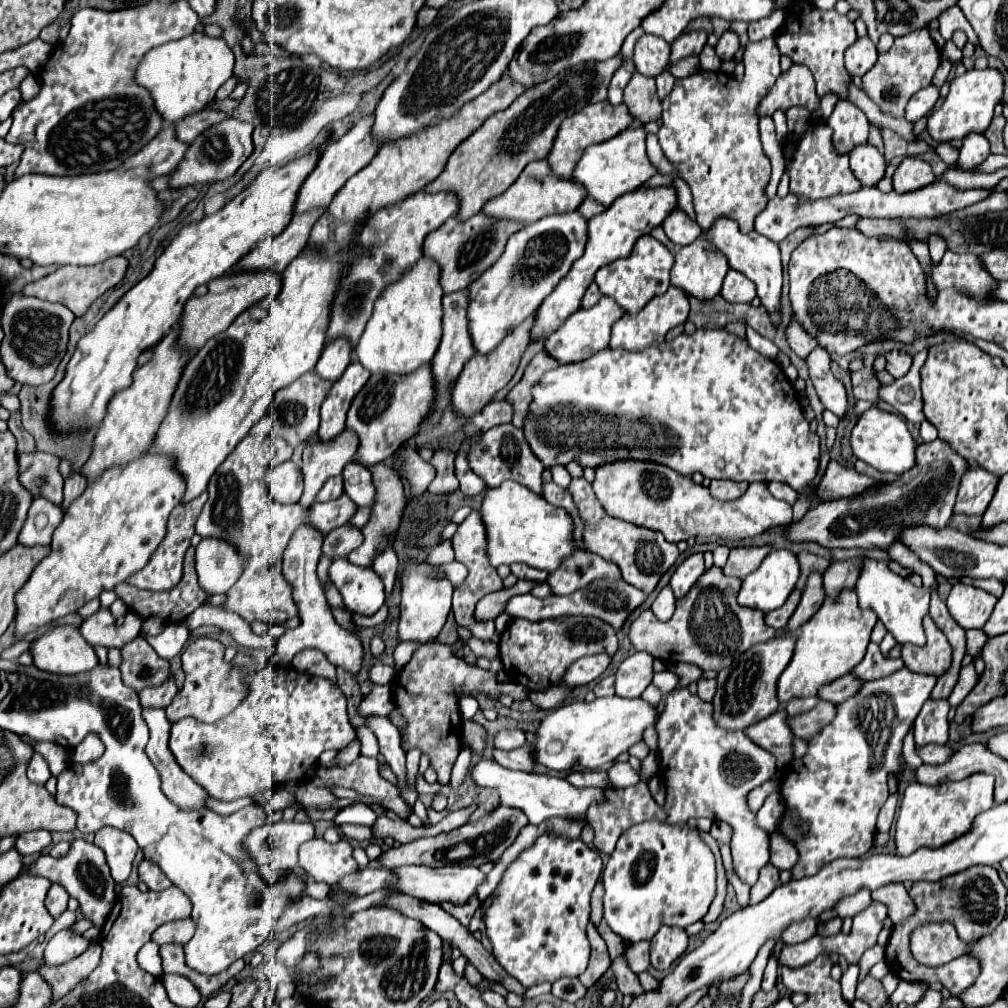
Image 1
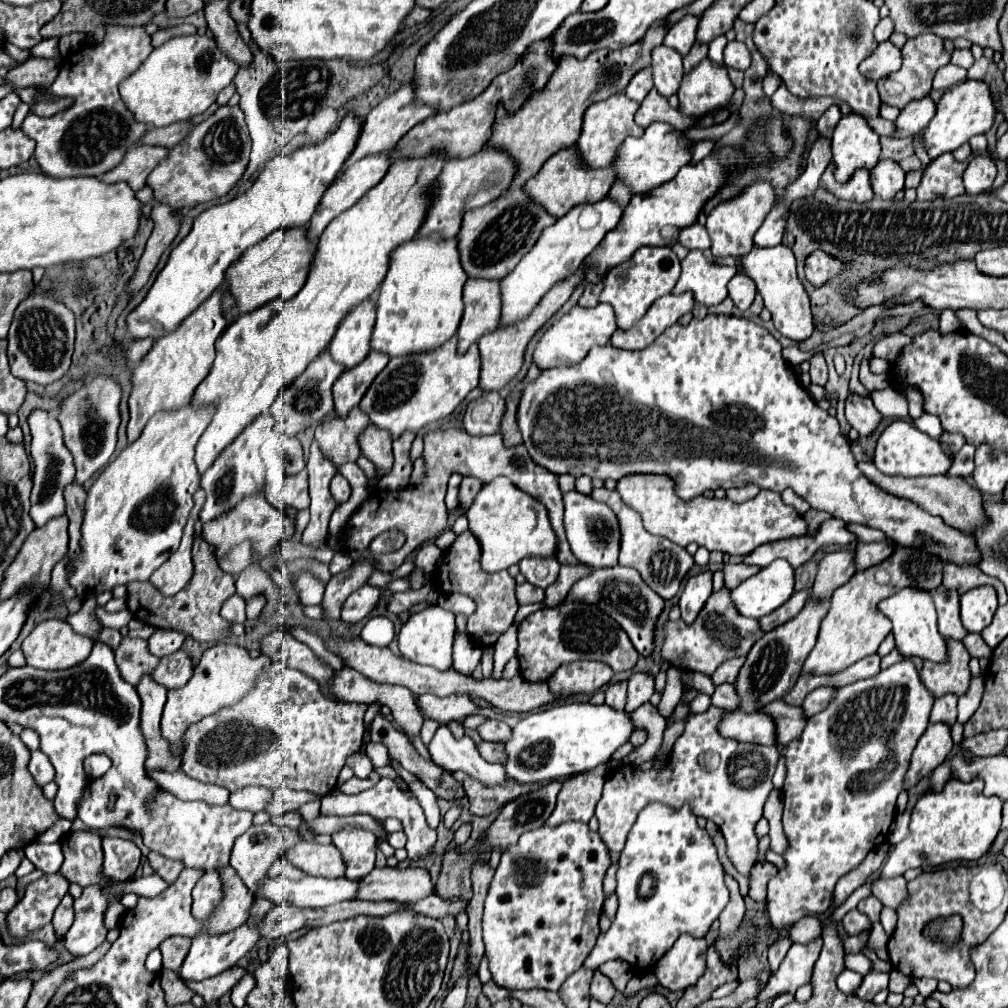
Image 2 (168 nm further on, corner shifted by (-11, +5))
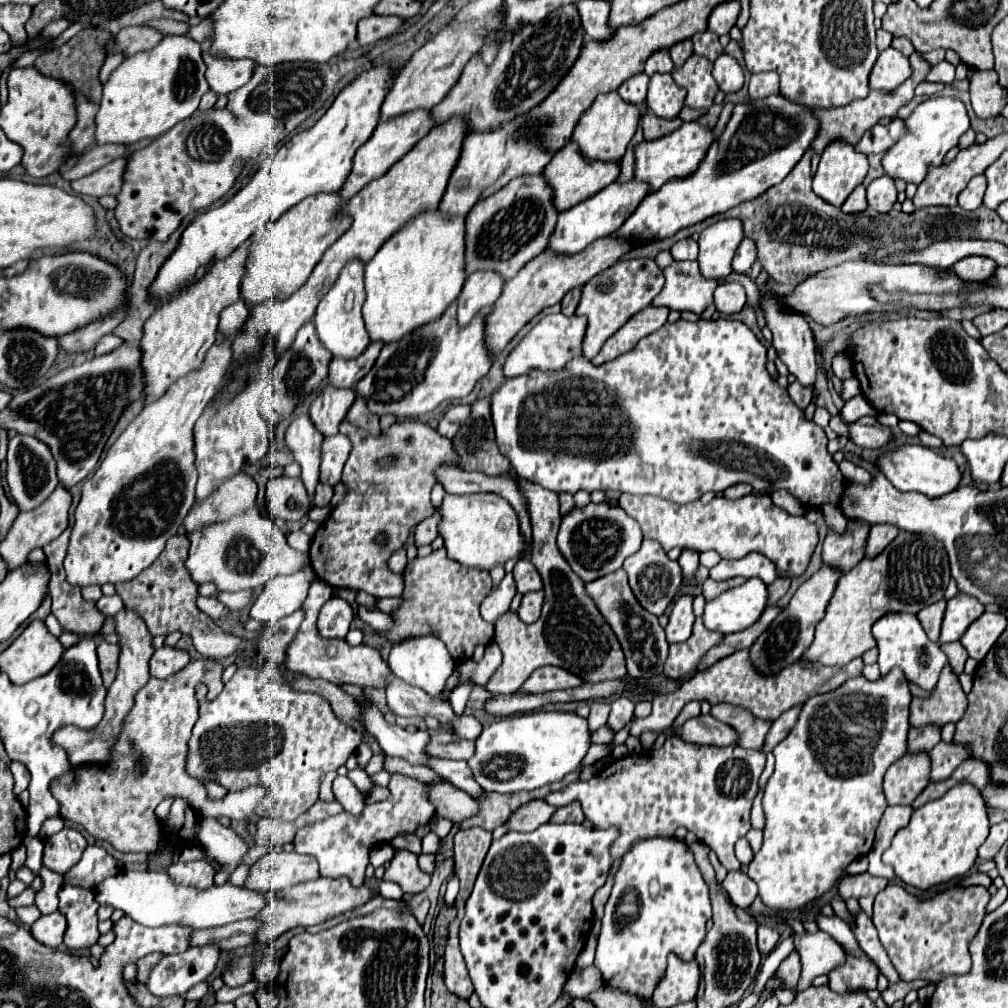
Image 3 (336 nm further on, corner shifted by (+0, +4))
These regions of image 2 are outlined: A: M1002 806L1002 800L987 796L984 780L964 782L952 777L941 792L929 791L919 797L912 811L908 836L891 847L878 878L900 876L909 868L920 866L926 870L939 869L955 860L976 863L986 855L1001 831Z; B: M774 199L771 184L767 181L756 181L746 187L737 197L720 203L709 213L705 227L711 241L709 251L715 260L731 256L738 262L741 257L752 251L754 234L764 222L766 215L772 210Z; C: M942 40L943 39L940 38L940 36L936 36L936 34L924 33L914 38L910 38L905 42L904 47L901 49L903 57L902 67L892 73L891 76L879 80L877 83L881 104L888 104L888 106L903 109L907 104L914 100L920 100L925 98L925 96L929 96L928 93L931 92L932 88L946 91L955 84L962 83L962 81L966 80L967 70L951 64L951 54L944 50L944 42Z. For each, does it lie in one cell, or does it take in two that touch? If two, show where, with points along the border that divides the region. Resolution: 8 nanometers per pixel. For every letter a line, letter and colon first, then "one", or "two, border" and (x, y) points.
A: one
B: one
C: two, border (950, 63), (942, 66), (933, 75), (931, 83), (933, 87)

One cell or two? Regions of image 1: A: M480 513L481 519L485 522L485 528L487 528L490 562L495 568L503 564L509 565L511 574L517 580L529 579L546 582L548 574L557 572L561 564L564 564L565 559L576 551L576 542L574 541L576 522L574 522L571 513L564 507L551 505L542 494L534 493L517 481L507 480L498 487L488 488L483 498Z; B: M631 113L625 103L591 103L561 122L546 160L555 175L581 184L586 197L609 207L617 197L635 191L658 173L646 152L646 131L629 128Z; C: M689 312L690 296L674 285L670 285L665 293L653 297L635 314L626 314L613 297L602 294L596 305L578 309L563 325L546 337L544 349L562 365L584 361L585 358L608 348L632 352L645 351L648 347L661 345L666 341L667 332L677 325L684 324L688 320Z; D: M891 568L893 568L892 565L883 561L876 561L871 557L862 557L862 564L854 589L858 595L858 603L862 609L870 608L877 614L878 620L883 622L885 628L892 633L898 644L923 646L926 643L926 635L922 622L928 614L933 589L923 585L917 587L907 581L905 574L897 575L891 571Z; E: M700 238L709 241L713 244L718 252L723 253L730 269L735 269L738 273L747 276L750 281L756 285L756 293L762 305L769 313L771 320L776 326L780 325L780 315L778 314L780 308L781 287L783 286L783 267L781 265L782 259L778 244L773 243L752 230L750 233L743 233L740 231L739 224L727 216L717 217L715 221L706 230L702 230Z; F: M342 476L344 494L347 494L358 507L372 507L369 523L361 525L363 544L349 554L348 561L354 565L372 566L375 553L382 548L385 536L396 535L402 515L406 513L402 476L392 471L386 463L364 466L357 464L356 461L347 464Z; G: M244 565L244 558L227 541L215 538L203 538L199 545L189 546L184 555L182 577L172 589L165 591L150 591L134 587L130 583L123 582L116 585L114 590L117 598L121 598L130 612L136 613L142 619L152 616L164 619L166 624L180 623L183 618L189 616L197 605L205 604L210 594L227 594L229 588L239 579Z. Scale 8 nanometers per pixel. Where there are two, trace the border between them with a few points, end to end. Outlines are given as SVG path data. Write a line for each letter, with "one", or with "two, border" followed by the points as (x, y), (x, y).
A: two, border (509, 565), (512, 562), (522, 562), (542, 569), (547, 574)
B: two, border (628, 128), (624, 128), (602, 142), (596, 142), (586, 147), (575, 163), (570, 178)
C: two, border (625, 314), (611, 328), (608, 342), (609, 347)
D: one
E: one
F: two, border (368, 466), (367, 468), (372, 473), (373, 484), (377, 494), (372, 506)
G: two, border (196, 548), (194, 555), (197, 575), (196, 582), (209, 594)

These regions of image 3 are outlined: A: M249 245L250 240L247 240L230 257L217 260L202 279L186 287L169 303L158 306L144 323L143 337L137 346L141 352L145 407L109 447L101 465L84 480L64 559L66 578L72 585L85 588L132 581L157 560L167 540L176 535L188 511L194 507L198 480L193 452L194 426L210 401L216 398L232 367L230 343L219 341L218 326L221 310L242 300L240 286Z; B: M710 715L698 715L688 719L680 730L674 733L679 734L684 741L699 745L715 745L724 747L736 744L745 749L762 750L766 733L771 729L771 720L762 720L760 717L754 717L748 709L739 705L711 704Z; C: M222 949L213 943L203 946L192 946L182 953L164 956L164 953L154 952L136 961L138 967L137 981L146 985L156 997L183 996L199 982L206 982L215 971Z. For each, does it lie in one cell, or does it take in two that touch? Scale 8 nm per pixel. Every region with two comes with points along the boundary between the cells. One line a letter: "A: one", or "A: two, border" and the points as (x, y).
A: two, border (218, 341), (208, 349), (197, 369), (193, 369), (178, 378), (160, 396), (145, 404)
B: two, border (710, 714), (717, 720), (726, 723), (733, 730), (737, 736), (736, 743)
C: two, border (164, 956), (149, 972), (148, 978), (145, 981), (146, 984)

